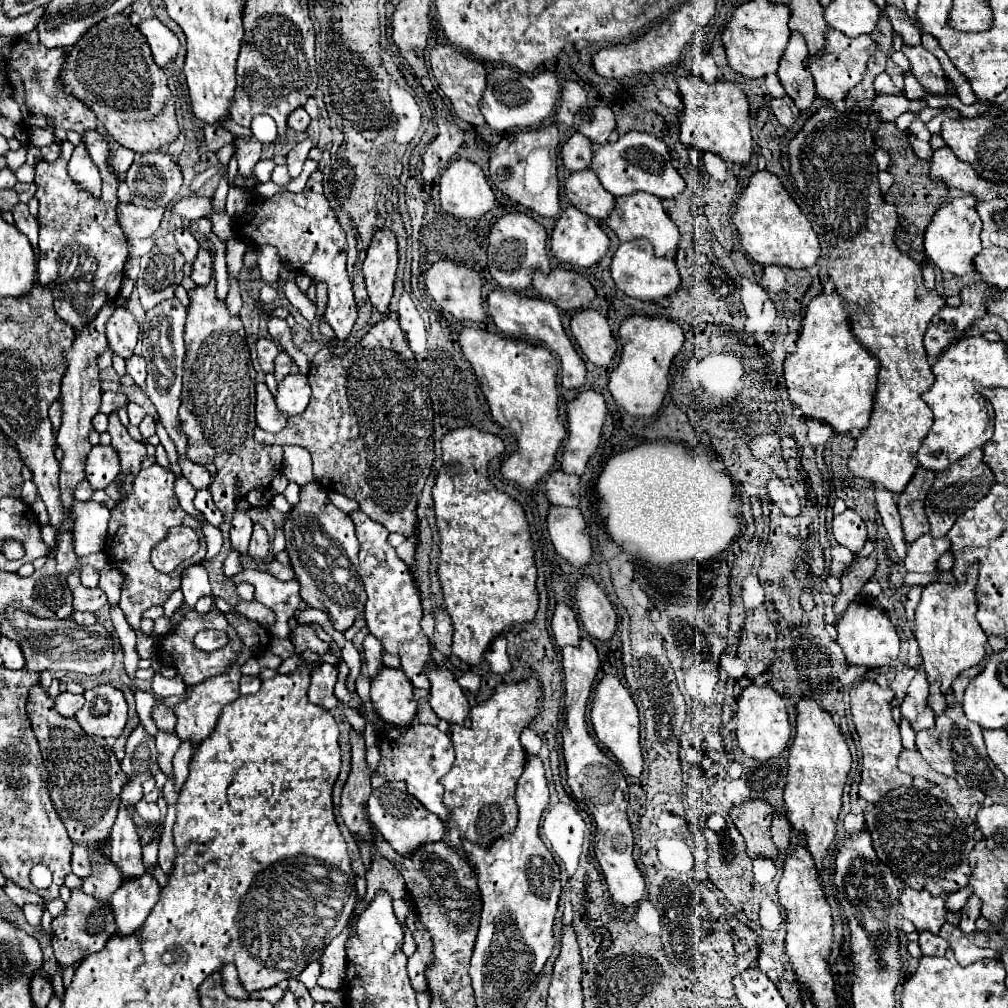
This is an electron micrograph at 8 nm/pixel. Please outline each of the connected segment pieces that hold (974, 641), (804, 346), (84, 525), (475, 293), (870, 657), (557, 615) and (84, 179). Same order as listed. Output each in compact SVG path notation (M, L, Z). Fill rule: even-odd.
M974 562L967 572L965 573L965 581L956 582L955 585L949 585L949 583L941 583L941 581L935 581L935 583L929 583L923 587L923 593L921 593L921 601L915 609L915 639L919 643L919 649L921 649L921 657L923 657L923 667L927 671L927 677L929 681L935 681L935 679L941 679L941 691L947 693L955 681L955 677L963 671L963 669L969 669L973 665L979 665L983 659L985 659L985 645L987 645L987 635L985 631L979 627L977 619L975 619L975 613L977 613L977 595L975 595L975 583L978 579L979 566L977 562Z
M817 295L807 307L797 349L783 365L783 379L793 407L801 409L807 419L827 423L839 435L851 435L853 429L865 429L869 423L877 371L879 361L853 337L839 295Z
M89 499L89 501L75 501L73 503L75 513L75 529L73 529L73 547L75 555L83 557L89 553L103 551L103 543L107 539L107 521L111 512L107 507Z
M439 259L435 261L427 273L425 273L425 287L429 291L429 295L433 297L433 301L447 313L451 313L453 317L461 319L461 321L483 321L485 319L485 307L483 307L483 299L481 299L481 279L479 273L469 269L467 265L459 265L453 263L449 259Z
M851 601L843 617L837 619L835 627L837 627L837 643L843 649L849 665L865 665L875 669L891 665L899 655L899 635L895 631L895 625L889 621L885 611L875 605Z
M557 603L553 619L551 619L551 629L555 635L555 641L559 647L565 645L575 645L579 643L579 625L577 625L577 617L575 611L565 605L565 603Z
M83 143L79 147L75 147L75 153L69 161L69 175L81 185L81 187L87 187L87 191L91 191L93 195L101 195L101 177L99 177L99 171L95 167L95 171L83 171L81 167L77 165L89 165L89 163L81 163L79 159L75 161L75 155L83 155Z

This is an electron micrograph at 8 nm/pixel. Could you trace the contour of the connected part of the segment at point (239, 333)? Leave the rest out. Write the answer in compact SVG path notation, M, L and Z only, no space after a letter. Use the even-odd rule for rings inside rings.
M215 279L207 287L197 287L189 293L191 305L187 309L185 323L185 371L183 371L183 399L179 407L181 427L187 435L187 457L199 465L215 465L217 475L213 485L209 487L215 505L223 515L235 511L235 499L239 495L247 495L253 489L269 489L275 475L281 473L283 447L279 445L263 445L253 439L253 431L257 427L255 421L255 369L249 357L249 349L245 343L245 329L239 317L231 317L227 311L227 303L219 301L215 295Z

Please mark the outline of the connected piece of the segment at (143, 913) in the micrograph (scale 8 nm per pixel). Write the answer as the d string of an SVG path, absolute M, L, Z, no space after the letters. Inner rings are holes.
M149 873L135 879L135 883L121 883L111 897L111 909L117 923L115 935L131 935L137 931L159 901L159 893L161 889Z

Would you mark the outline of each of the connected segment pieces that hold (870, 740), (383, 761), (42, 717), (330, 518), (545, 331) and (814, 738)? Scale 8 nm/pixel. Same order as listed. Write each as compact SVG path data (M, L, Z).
M859 681L851 691L851 715L861 743L861 783L859 783L859 797L877 803L887 791L897 787L911 787L913 777L901 773L897 769L897 757L903 751L899 725L891 717L891 699L893 691L879 687L875 681Z
M413 723L411 727L387 727L379 733L379 751L381 759L377 763L375 775L385 777L387 781L405 781L407 791L415 799L419 799L431 813L445 819L447 807L443 807L441 777L451 771L455 761L455 751L449 735L435 725L421 723Z
M31 687L31 695L29 695L29 703L27 703L27 715L29 721L33 725L33 731L39 739L41 745L41 755L43 755L43 763L47 767L49 773L49 797L55 805L55 811L59 813L65 829L69 831L69 837L73 843L85 845L87 849L103 849L109 843L111 837L111 827L117 819L117 811L119 811L119 803L121 803L121 791L123 787L129 783L129 777L123 773L121 763L117 761L113 749L107 745L105 739L101 737L89 737L75 719L65 719L55 711L55 703L53 699L39 687Z
M319 483L301 485L299 503L291 509L285 521L285 539L291 565L301 585L301 599L329 615L331 625L337 631L347 631L359 613L363 613L367 593L357 577L357 539L355 527L347 513L339 511Z
M495 289L487 295L487 313L491 315L493 323L507 335L511 337L523 337L525 335L537 343L537 345L545 345L549 351L553 351L559 357L561 363L561 383L567 389L579 389L585 383L585 363L583 359L577 355L573 343L569 341L569 337L563 331L561 325L561 317L559 317L559 309L555 307L555 303L551 301L543 301L539 297L527 297L527 295L519 295L515 291L505 291L505 289Z
M803 695L795 703L795 709L795 739L789 747L789 771L783 799L791 827L805 833L807 849L813 855L817 869L823 869L823 857L827 855L829 845L835 839L835 823L841 809L841 795L847 775L851 771L851 753L843 733L817 701Z

